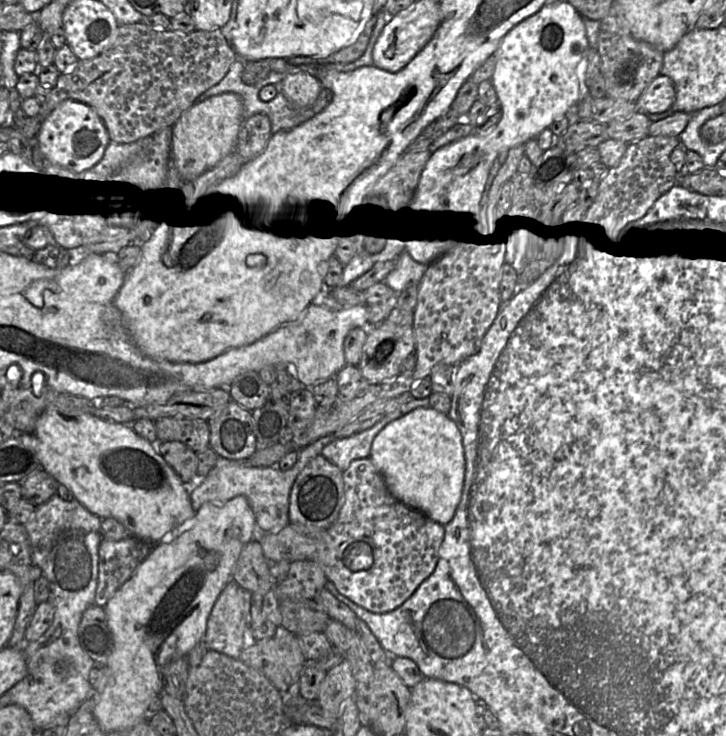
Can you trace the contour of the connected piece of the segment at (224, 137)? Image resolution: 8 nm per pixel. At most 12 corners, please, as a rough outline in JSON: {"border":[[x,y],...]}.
{"border":[[226,92],[193,104],[173,125],[181,178],[236,152],[242,99]]}

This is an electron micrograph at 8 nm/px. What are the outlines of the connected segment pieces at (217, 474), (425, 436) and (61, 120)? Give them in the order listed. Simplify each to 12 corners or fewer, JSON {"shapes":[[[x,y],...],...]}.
{"shapes":[[[334,439],[299,451],[294,466],[252,467],[218,457],[189,486],[196,512],[244,496],[259,529],[290,524],[290,492],[307,463]],[[417,408],[369,458],[392,496],[446,525],[465,477],[462,437]],[[64,100],[41,122],[40,152],[89,172],[110,138],[88,105]]]}

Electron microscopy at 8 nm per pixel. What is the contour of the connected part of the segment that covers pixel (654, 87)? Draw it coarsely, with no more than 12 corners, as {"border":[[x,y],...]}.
{"border":[[657,76],[636,101],[638,112],[663,113],[675,102],[672,80]]}

